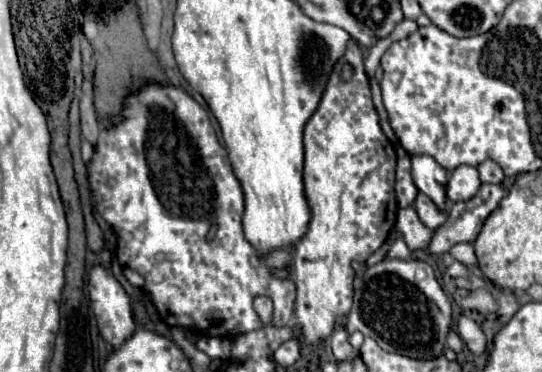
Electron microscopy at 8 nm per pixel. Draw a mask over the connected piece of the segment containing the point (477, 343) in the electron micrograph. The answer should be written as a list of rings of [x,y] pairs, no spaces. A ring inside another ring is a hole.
[[[462,313],[456,317],[456,331],[472,353],[482,355],[486,351],[486,337],[484,337],[482,329]]]

